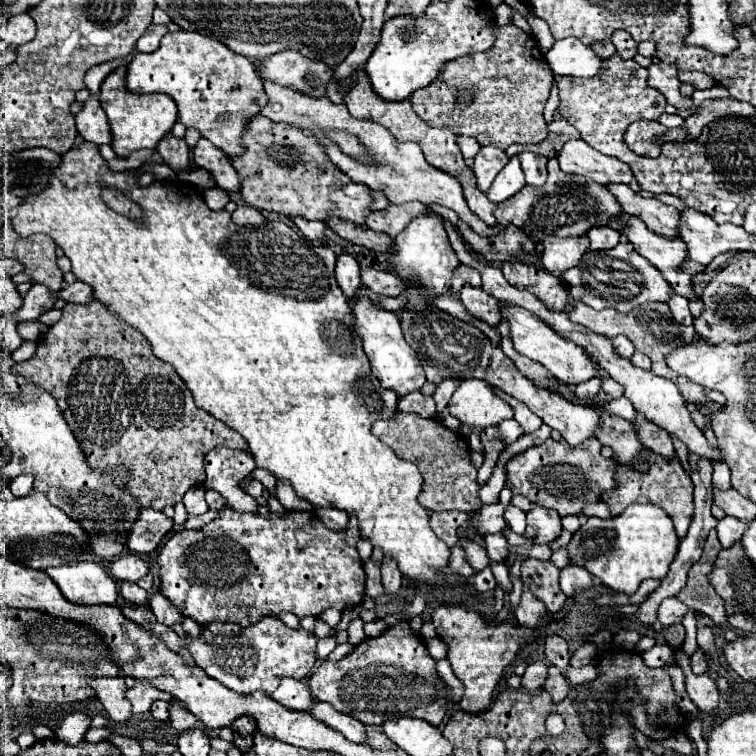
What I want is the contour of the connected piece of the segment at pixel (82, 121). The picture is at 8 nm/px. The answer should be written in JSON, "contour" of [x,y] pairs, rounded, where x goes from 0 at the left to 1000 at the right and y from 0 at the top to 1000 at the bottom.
{"contour":[[[119,127],[111,135],[108,148],[101,151],[101,167],[103,167],[103,177],[116,188],[124,188],[130,193],[148,188],[146,164],[140,159],[140,151],[135,148],[130,127]]]}

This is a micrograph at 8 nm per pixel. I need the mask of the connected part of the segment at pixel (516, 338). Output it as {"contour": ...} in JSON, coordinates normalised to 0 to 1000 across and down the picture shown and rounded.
{"contour":[[[672,405],[664,407],[664,418],[672,423],[675,429],[675,444],[677,444],[677,452],[680,452],[680,460],[683,466],[693,468],[696,474],[706,476],[706,479],[714,479],[720,487],[725,487],[730,492],[733,500],[738,500],[741,505],[746,508],[754,508],[754,511],[762,511],[780,500],[794,500],[796,503],[796,519],[804,524],[804,526],[820,526],[825,521],[825,513],[820,508],[815,508],[802,492],[791,492],[791,484],[786,480],[775,467],[775,463],[770,458],[762,458],[757,450],[746,450],[741,447],[730,434],[725,434],[709,415],[704,415],[701,410],[696,407],[688,407],[688,405]]]}

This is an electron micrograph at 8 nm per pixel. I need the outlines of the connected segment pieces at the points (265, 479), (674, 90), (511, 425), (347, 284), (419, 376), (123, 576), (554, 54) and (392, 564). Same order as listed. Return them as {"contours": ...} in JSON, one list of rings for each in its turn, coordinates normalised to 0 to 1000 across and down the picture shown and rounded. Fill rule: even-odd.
{"contours":[[[[339,619],[336,624],[333,624],[333,634],[341,635],[349,646],[354,646],[354,651],[362,656],[362,643],[365,643],[365,632],[360,630],[360,624],[354,624],[354,622],[349,622],[349,619]]],[[[870,82],[870,85],[862,85],[857,90],[857,95],[860,95],[857,111],[862,116],[873,119],[881,127],[884,138],[889,138],[897,146],[913,146],[915,143],[915,130],[899,124],[902,108],[897,106],[897,90],[892,85]]],[[[672,556],[672,558],[664,558],[661,563],[659,563],[659,569],[661,569],[661,577],[667,579],[667,585],[669,587],[677,587],[677,585],[683,585],[693,571],[690,571],[690,566],[688,566],[688,561],[683,558],[683,556]]],[[[450,336],[444,344],[444,370],[452,381],[452,386],[466,394],[479,381],[476,376],[476,352],[463,336]]],[[[487,389],[471,392],[471,397],[460,397],[466,402],[466,418],[471,423],[471,437],[476,437],[476,447],[484,460],[484,471],[492,481],[492,492],[503,503],[508,513],[521,516],[526,524],[534,524],[545,516],[556,516],[563,505],[561,487],[550,471],[550,466],[537,455],[532,444],[532,434],[526,426],[526,418],[521,413],[513,413],[495,402],[495,397]]],[[[169,733],[169,735],[159,735],[148,743],[146,749],[146,759],[156,767],[175,767],[183,770],[185,765],[190,765],[198,757],[198,749],[180,733]]],[[[746,50],[733,56],[722,71],[722,82],[738,101],[765,101],[783,103],[796,93],[796,77],[783,69],[780,61],[762,50]]],[[[508,735],[508,741],[505,741],[505,772],[511,780],[515,780],[515,786],[522,787],[526,783],[529,767],[532,767],[532,757],[526,754],[524,741]]]]}

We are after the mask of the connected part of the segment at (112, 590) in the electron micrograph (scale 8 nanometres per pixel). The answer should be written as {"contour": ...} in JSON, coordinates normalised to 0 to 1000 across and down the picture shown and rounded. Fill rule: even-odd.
{"contour":[[[103,743],[63,751],[61,759],[77,772],[82,786],[101,799],[151,799],[156,791],[153,770],[135,746]]]}

